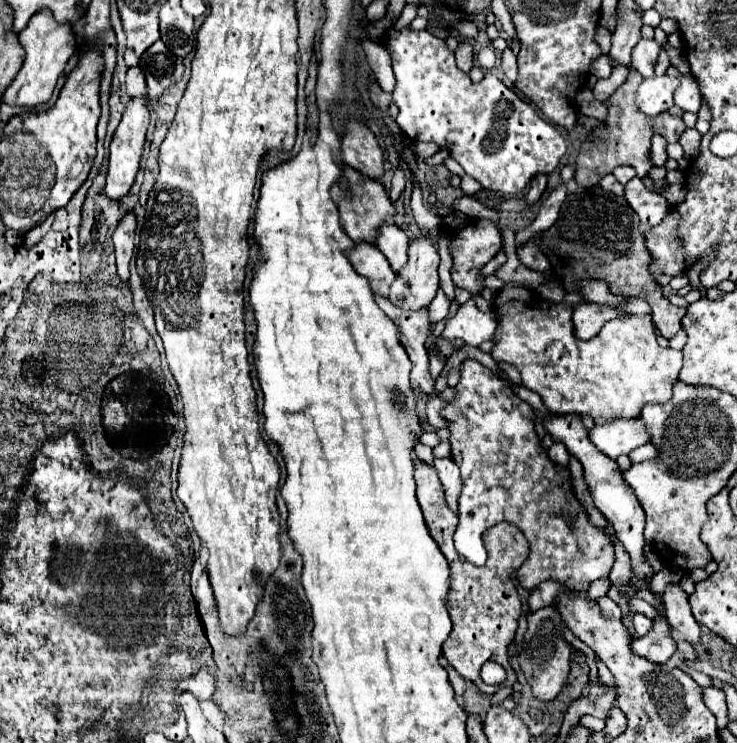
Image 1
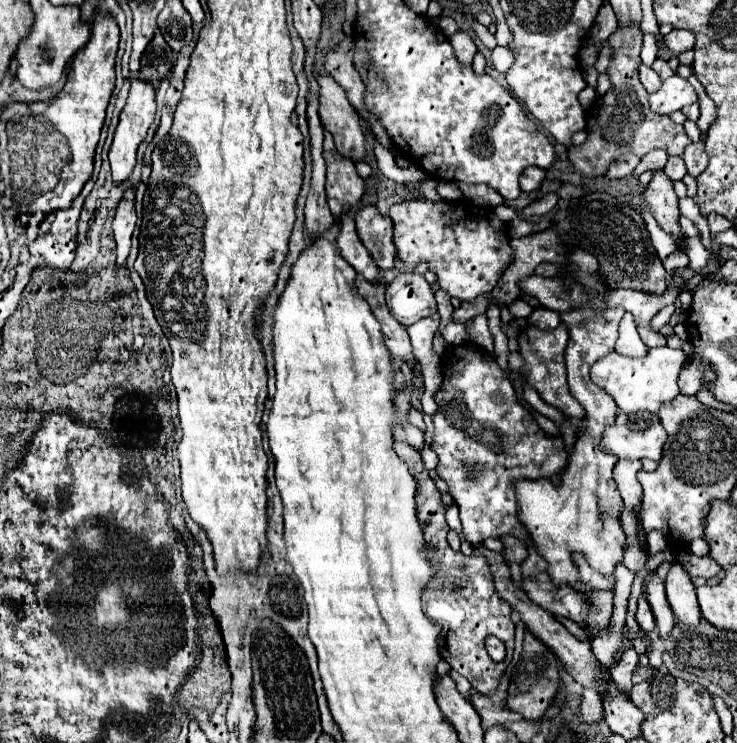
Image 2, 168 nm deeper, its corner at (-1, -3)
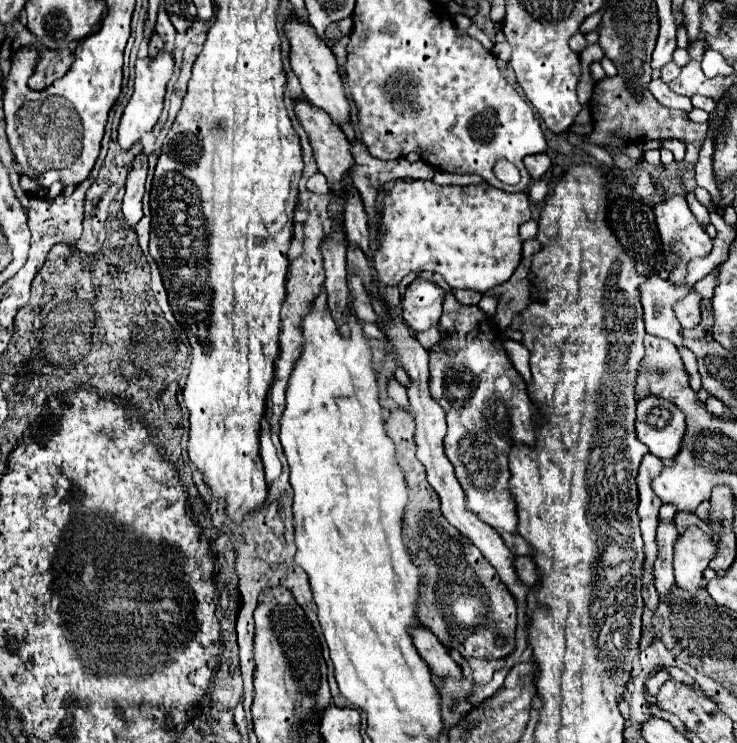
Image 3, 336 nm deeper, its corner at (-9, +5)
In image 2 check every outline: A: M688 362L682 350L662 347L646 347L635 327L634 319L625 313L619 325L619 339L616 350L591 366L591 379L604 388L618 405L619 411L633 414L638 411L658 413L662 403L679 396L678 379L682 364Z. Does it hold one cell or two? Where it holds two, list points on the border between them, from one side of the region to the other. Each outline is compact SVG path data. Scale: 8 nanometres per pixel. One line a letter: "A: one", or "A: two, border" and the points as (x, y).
A: two, border (649, 347), (643, 356), (628, 356), (615, 350)

